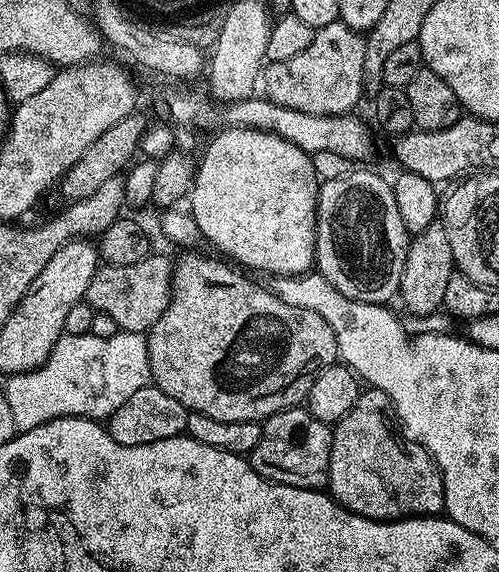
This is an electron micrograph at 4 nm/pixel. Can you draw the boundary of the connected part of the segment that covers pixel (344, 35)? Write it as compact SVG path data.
M341 21L320 26L313 36L313 44L305 52L289 60L267 62L261 75L262 93L285 108L310 114L346 114L354 111L359 97L365 94L365 50L367 39L358 30L351 30Z

